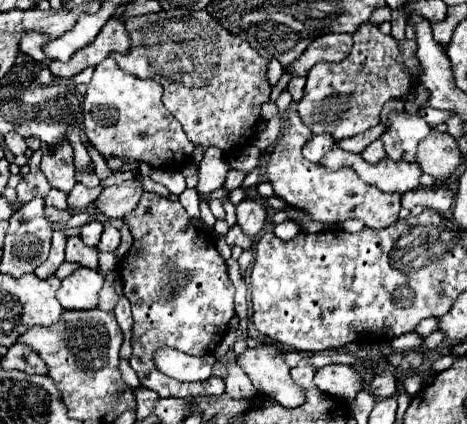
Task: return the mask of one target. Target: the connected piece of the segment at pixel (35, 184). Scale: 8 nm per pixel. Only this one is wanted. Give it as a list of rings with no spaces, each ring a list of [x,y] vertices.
[[[41,150],[33,152],[28,160],[31,171],[29,171],[29,173],[21,179],[21,183],[17,185],[17,197],[19,197],[21,203],[31,201],[35,195],[43,195],[43,197],[45,197],[45,195],[51,191],[51,185],[49,185],[47,177],[45,177],[40,169],[41,160]]]

